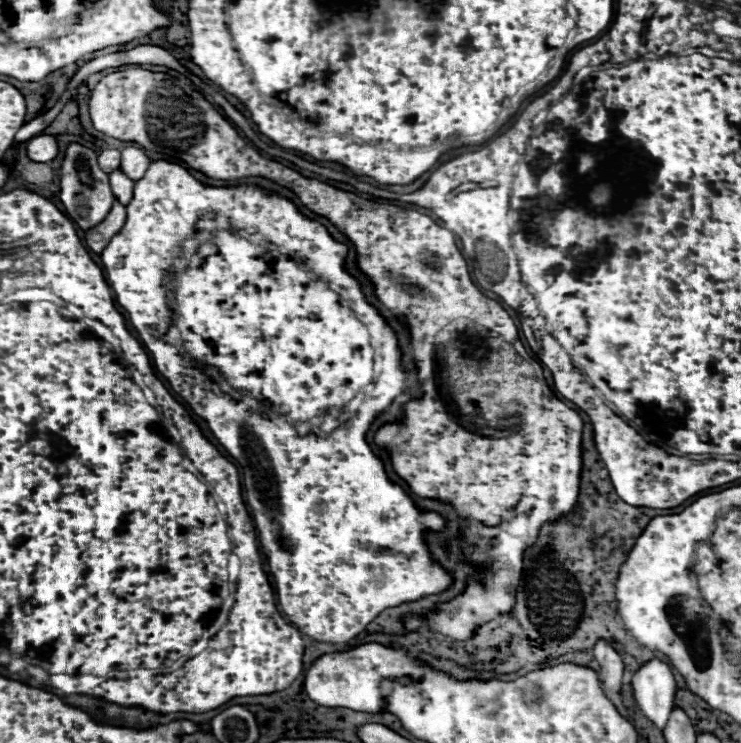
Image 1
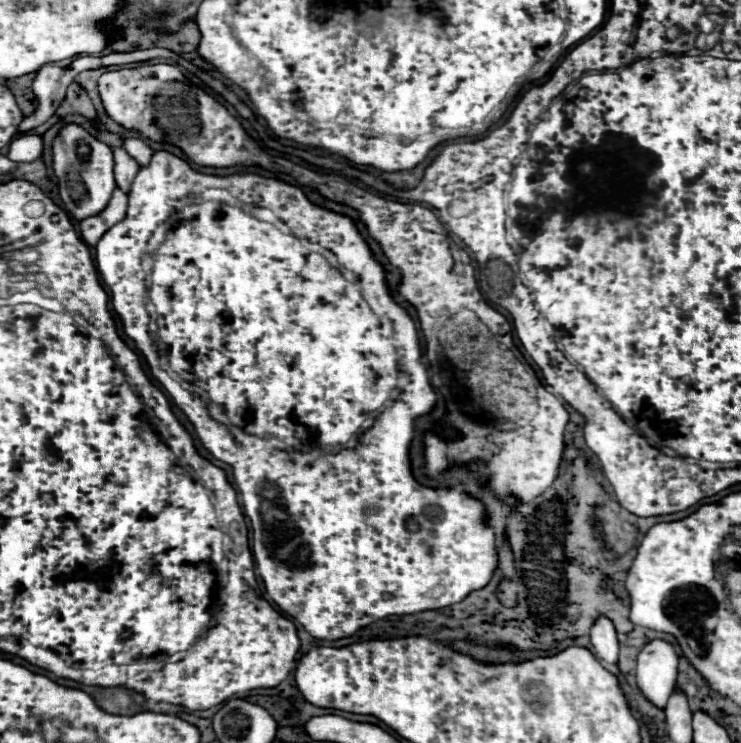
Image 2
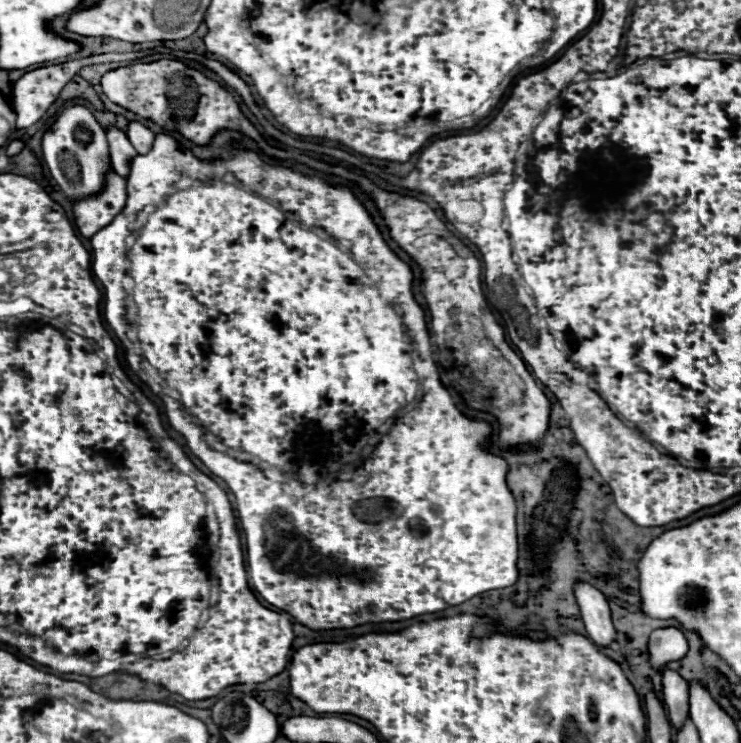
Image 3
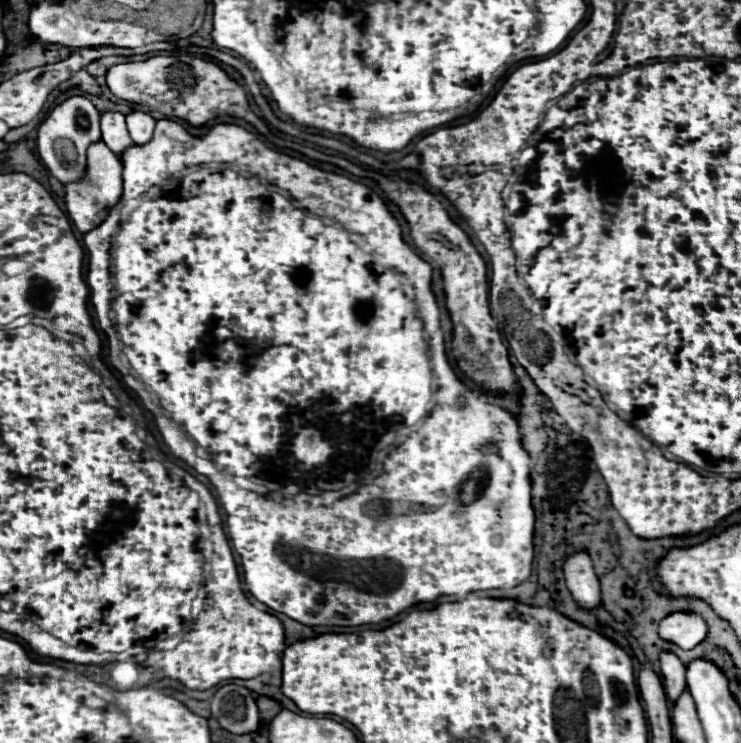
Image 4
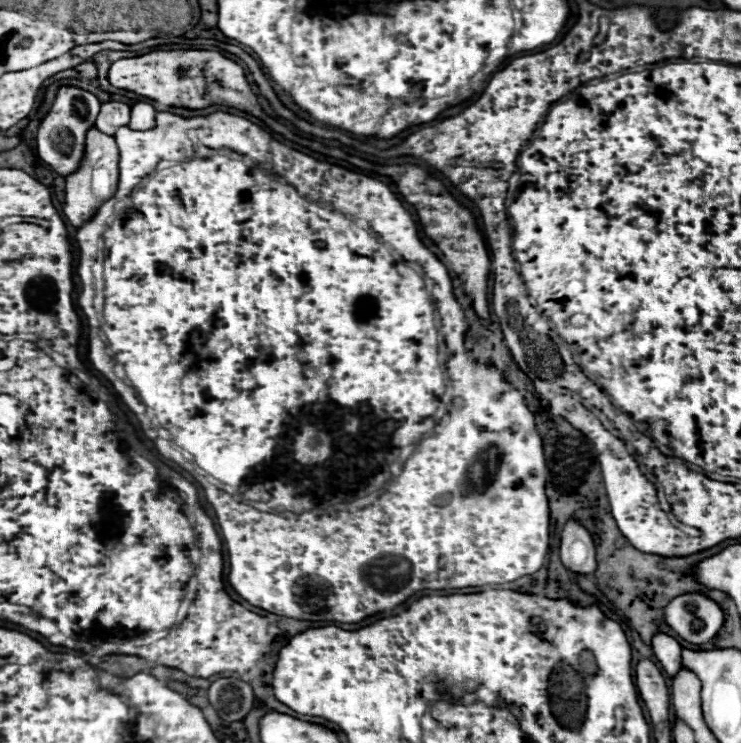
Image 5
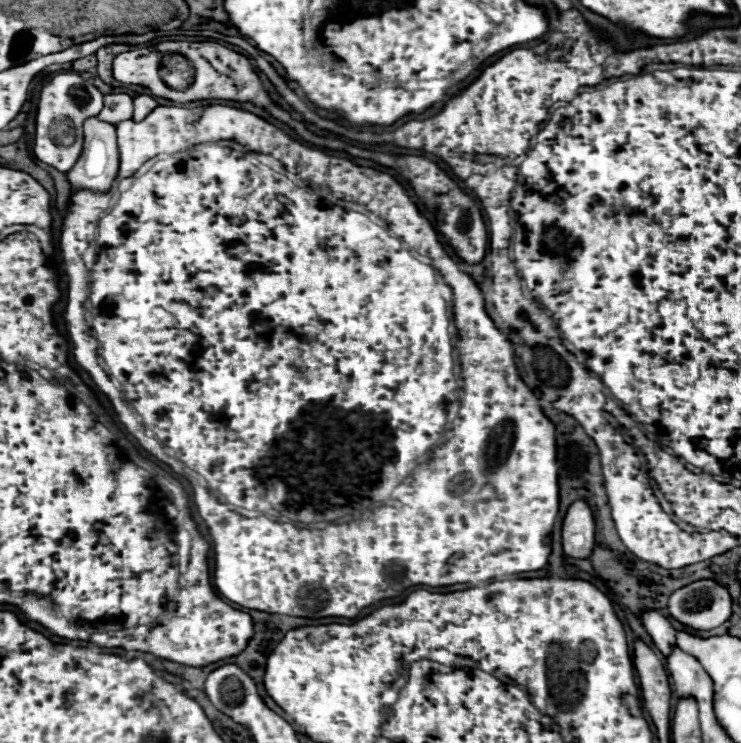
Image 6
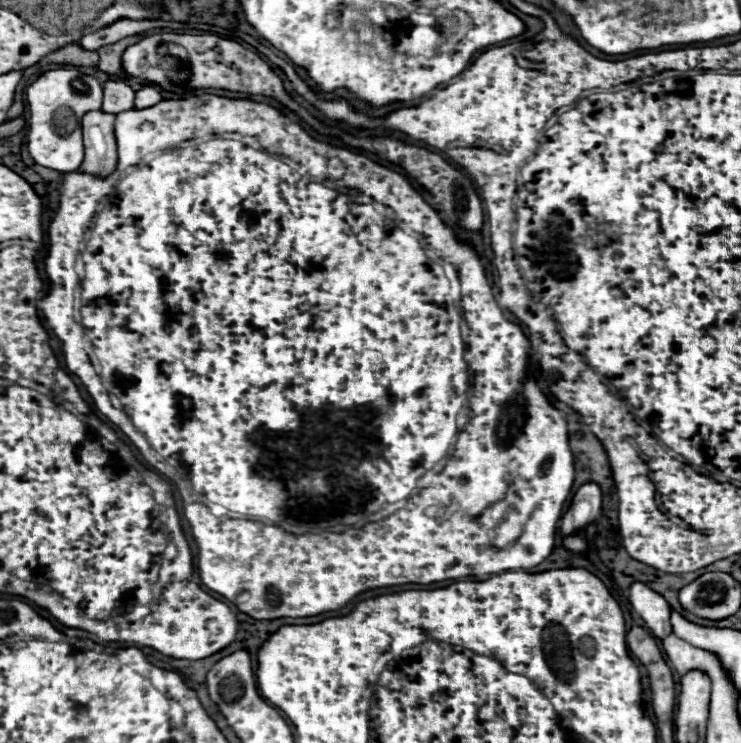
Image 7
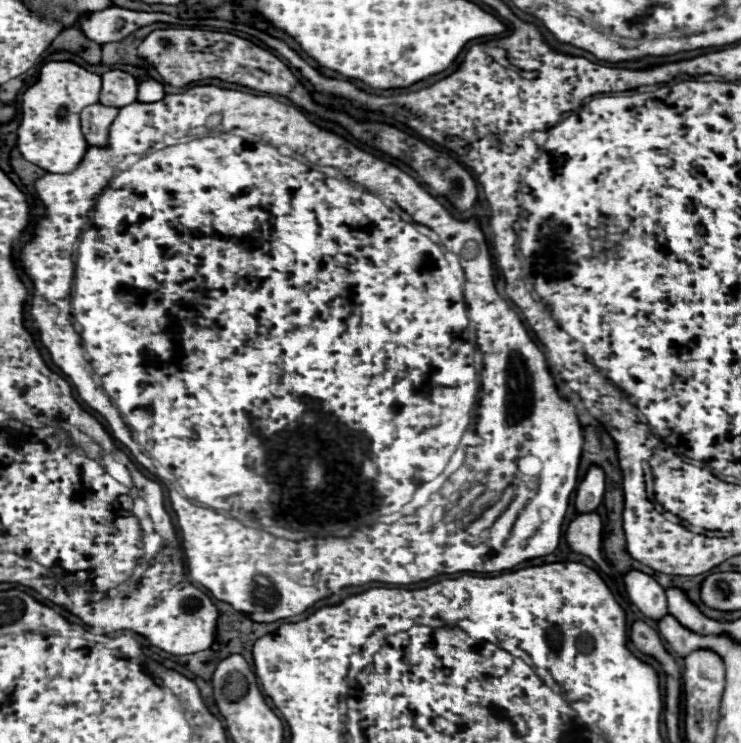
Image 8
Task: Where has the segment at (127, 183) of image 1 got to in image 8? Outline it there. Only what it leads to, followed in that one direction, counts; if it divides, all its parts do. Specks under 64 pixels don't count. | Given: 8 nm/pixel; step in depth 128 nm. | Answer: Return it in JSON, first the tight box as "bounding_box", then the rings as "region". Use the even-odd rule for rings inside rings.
{"bounding_box":[100,70,138,106],"region":[[[110,70],[102,74],[102,88],[100,88],[100,104],[104,106],[128,106],[136,102],[138,88],[136,78],[124,70]]]}

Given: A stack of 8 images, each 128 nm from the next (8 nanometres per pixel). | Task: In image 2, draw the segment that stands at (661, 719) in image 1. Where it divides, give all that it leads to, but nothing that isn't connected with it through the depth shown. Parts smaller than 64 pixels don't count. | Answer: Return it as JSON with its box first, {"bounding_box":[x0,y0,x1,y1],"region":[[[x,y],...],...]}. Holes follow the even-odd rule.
{"bounding_box":[636,640,678,708],"region":[[[666,640],[648,642],[638,654],[636,680],[642,694],[654,702],[654,706],[664,708],[668,696],[676,686],[678,654],[674,644]]]}

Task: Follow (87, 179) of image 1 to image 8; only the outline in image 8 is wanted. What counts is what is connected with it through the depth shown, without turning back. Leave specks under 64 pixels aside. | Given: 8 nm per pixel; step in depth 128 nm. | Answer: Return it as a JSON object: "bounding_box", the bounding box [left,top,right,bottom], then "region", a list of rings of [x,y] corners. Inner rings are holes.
{"bounding_box":[16,62,100,174],"region":[[[48,62],[42,66],[38,82],[22,94],[22,120],[16,130],[16,148],[22,158],[52,174],[72,172],[88,148],[80,130],[80,112],[98,102],[100,86],[98,74],[74,62]]]}

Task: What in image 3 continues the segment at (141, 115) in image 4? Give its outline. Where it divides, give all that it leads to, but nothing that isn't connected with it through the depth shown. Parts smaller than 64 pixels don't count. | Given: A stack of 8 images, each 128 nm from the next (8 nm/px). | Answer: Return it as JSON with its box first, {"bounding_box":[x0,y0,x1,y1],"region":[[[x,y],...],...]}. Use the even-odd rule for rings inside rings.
{"bounding_box":[126,122,154,154],"region":[[[130,122],[128,124],[128,130],[126,130],[132,146],[136,148],[138,154],[146,154],[146,150],[152,148],[152,142],[154,142],[154,132],[150,128],[146,128],[144,124],[140,122]]]}

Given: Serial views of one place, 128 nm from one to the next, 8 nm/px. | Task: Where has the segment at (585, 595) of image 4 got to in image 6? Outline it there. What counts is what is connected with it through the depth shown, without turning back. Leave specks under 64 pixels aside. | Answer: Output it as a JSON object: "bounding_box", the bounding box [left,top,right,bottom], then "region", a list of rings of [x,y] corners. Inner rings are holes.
{"bounding_box":[562,500,594,558],"region":[[[576,500],[566,510],[562,522],[564,554],[574,558],[588,558],[594,548],[594,516],[586,500]]]}

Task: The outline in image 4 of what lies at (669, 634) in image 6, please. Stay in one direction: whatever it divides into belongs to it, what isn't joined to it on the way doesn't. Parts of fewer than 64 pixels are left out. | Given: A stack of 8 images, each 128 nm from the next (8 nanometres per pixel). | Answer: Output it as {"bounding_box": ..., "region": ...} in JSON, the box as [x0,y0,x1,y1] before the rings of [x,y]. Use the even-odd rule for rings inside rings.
{"bounding_box":[660,650,686,704],"region":[[[664,650],[660,654],[660,668],[662,668],[666,696],[674,704],[678,700],[678,696],[682,694],[682,690],[686,688],[686,668],[680,662],[680,658],[670,650]]]}

